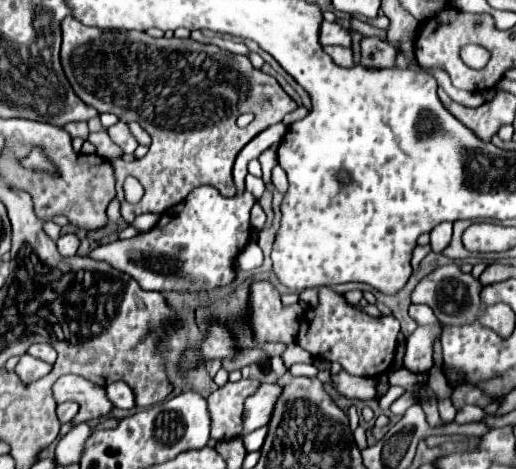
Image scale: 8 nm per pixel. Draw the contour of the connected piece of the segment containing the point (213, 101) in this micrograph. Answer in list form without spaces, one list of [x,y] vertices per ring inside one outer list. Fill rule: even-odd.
[[[72,17],[62,21],[62,67],[78,97],[94,107],[98,113],[114,113],[120,121],[138,121],[152,137],[150,151],[142,159],[125,161],[121,158],[112,161],[116,171],[116,199],[120,201],[120,215],[130,225],[142,213],[164,213],[170,207],[178,205],[186,195],[200,185],[214,185],[222,195],[232,197],[236,195],[234,181],[232,181],[232,165],[240,149],[256,137],[260,131],[268,129],[270,125],[282,123],[282,117],[294,111],[298,105],[288,93],[280,87],[280,83],[254,69],[244,55],[228,57],[226,51],[220,51],[214,45],[196,43],[192,39],[146,39],[144,33],[130,31],[102,31],[96,27],[86,27]],[[248,83],[246,97],[240,95],[240,85]],[[254,113],[256,119],[240,129],[236,125],[238,115]],[[132,175],[144,187],[144,197],[140,203],[130,205],[124,201],[122,181]]]

